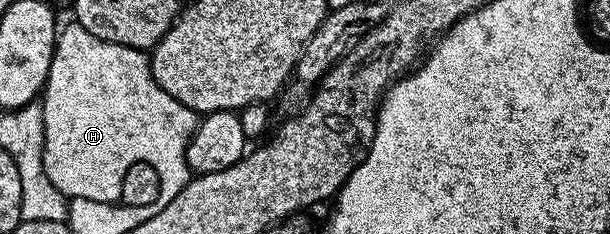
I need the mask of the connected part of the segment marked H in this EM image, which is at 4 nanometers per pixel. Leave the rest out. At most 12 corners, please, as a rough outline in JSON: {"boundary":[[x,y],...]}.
{"boundary":[[57,33],[43,170],[66,198],[120,201],[157,150],[140,48]]}

